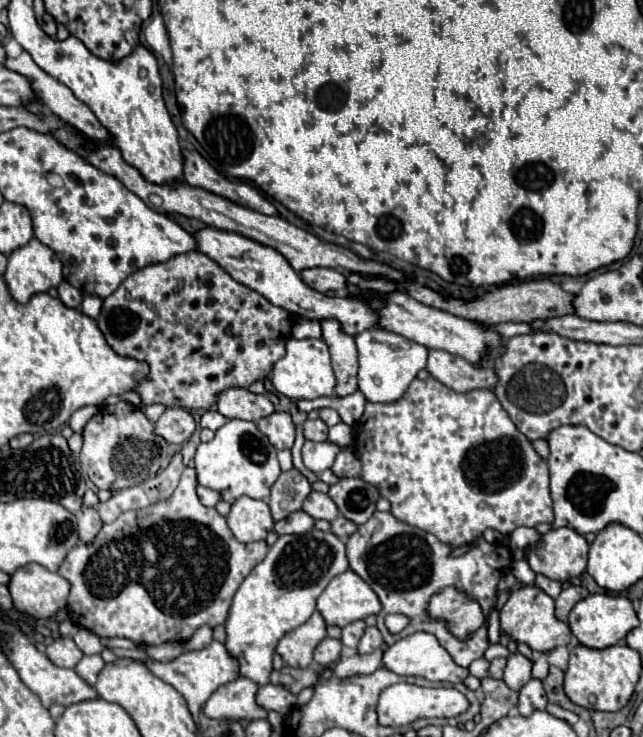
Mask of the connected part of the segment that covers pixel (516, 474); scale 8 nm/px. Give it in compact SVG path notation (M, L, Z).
M427 378L427 380L413 380L411 382L411 386L407 388L407 392L399 398L399 400L395 400L395 402L385 402L385 404L381 404L381 402L367 402L365 404L365 414L361 416L361 418L367 418L365 422L363 422L363 426L361 426L361 420L359 420L359 426L357 426L357 434L355 434L355 448L359 450L359 458L361 458L361 462L363 462L363 470L361 470L361 478L363 480L367 480L369 484L375 484L379 490L381 490L381 496L383 498L387 498L389 502L391 502L391 514L395 516L395 518L399 518L399 520L403 520L403 522L407 522L407 524L411 524L411 526L417 526L417 528L423 528L425 532L431 532L431 534L435 534L441 542L445 542L445 544L451 544L451 546L463 546L463 544L467 544L467 542L471 542L471 540L475 540L475 538L479 538L487 528L493 528L493 530L499 530L499 532L503 532L503 534L511 534L515 528L519 528L519 526L535 526L535 524L539 524L539 522L547 522L547 524L551 524L553 522L553 504L551 504L551 494L549 494L549 474L547 474L547 462L535 452L535 448L533 448L533 444L531 444L531 440L525 436L525 434L521 434L519 430L517 430L517 426L513 424L513 420L509 418L509 414L503 410L503 406L499 404L499 400L497 400L497 396L493 394L493 390L489 390L489 388L475 388L475 390L469 390L469 392L463 392L463 394L459 394L459 392L455 392L455 390L451 390L451 388L447 388L445 384L441 384L439 380L435 380L435 378Z

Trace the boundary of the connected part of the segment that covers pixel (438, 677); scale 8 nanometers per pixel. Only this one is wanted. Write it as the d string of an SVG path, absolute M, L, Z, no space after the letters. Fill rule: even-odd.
M415 632L399 642L395 642L393 646L385 648L385 656L383 656L383 664L395 672L395 674L403 674L403 676L421 676L427 678L431 682L463 682L469 676L469 670L463 666L457 666L453 662L453 658L449 656L449 652L437 642L437 638L433 634L427 632Z

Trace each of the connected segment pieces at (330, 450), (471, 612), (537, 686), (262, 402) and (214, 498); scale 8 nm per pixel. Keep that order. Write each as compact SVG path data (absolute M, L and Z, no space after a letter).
M311 442L303 444L303 464L311 472L323 472L333 466L335 456L341 452L341 446L331 442Z
M445 588L433 596L429 614L437 620L447 620L455 636L469 636L479 628L479 624L483 624L479 604L475 604L475 600L467 600L467 596L463 596L463 592L455 592L455 588Z
M529 680L521 690L519 690L519 712L521 716L529 716L535 710L545 710L547 706L547 696L543 690L541 680Z
M227 388L217 396L217 410L227 418L241 418L259 422L275 412L271 400L265 394L253 394L247 388Z
M199 486L199 488L197 488L197 494L199 494L199 498L201 498L201 502L203 502L205 506L217 506L217 504L221 502L221 494L215 492L215 490L211 490L211 488Z

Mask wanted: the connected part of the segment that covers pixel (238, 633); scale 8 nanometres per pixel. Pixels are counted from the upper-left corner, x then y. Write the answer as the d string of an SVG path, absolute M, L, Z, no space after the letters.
M313 528L299 536L283 534L277 538L265 560L259 562L239 586L225 624L225 644L231 656L239 662L241 676L257 682L259 686L269 684L269 674L273 670L271 658L277 642L289 630L309 620L325 586L347 568L349 560L345 554L345 542L333 532Z

